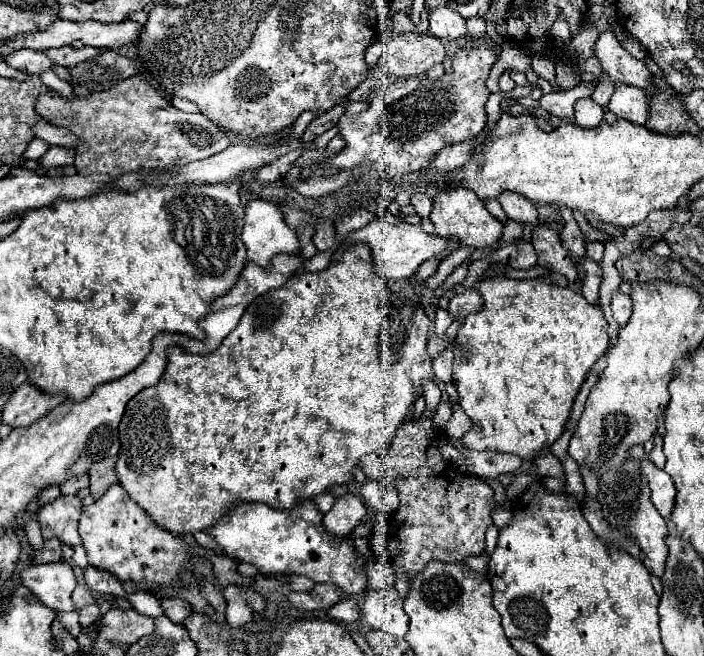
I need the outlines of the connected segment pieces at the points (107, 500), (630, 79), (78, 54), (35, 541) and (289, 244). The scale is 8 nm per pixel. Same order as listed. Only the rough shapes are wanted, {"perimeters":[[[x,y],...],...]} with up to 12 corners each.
{"perimeters":[[[119,483],[83,507],[91,567],[139,591],[181,587],[193,551]],[[603,31],[595,57],[619,83],[655,95],[645,61],[631,57],[613,31]],[[71,45],[47,49],[57,65],[75,67],[95,61],[95,47],[75,49]],[[27,523],[25,533],[31,549],[39,551],[43,545],[39,523]],[[269,201],[245,207],[247,261],[273,267],[279,253],[301,247]]]}

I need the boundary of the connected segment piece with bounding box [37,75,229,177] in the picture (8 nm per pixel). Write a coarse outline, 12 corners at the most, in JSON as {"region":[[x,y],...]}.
{"region":[[139,75],[37,113],[79,137],[79,175],[169,169],[229,147]]}

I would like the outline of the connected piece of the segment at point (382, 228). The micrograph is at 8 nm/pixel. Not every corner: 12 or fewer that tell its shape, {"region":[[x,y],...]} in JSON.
{"region":[[383,217],[353,231],[369,245],[375,271],[411,279],[447,247],[421,225]]}

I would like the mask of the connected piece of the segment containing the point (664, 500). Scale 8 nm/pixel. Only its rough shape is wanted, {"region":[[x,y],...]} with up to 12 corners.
{"region":[[643,459],[653,505],[669,521],[675,485],[663,469]]}

